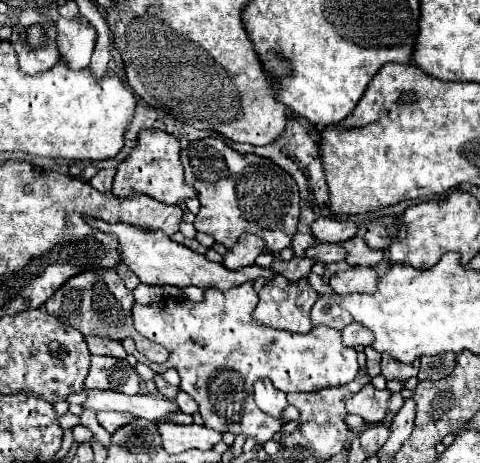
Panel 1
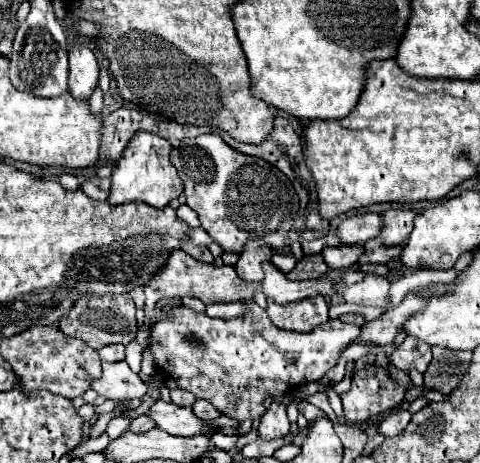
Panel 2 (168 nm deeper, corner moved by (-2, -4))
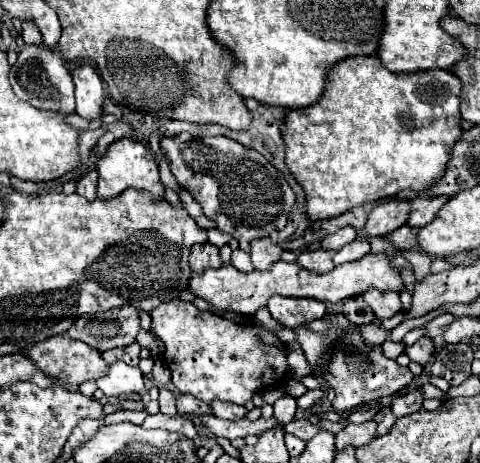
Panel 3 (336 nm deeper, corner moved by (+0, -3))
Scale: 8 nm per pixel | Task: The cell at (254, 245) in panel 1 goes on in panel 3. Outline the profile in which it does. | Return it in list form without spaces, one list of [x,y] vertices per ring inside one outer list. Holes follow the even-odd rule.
[[[270,238],[252,240],[250,248],[252,248],[250,258],[252,258],[254,270],[268,270],[270,264],[280,260],[280,254],[282,254],[282,248],[278,244],[274,244]]]

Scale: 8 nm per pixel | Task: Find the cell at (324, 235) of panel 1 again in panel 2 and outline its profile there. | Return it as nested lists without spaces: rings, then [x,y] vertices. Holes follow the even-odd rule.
[[[362,213],[346,219],[336,229],[336,235],[342,243],[354,245],[354,243],[366,243],[368,239],[374,239],[380,235],[382,229],[382,215],[380,213]]]

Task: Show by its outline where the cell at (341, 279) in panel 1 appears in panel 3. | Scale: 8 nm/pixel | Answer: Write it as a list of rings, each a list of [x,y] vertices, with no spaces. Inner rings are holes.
[[[366,290],[362,294],[364,302],[368,302],[368,306],[372,308],[372,312],[378,318],[392,318],[394,314],[398,314],[402,310],[402,302],[400,296],[396,292],[382,292],[382,290]]]

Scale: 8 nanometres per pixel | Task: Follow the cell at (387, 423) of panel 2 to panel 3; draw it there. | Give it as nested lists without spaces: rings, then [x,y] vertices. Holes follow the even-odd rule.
[[[414,390],[414,392],[408,392],[408,394],[402,394],[402,396],[396,396],[392,400],[392,414],[396,418],[402,418],[402,416],[408,416],[408,414],[414,414],[416,410],[422,408],[422,394],[420,390]]]

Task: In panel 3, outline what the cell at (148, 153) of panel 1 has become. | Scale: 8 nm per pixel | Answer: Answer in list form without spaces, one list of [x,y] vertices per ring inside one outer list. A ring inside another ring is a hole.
[[[122,138],[110,144],[108,152],[96,164],[96,170],[100,176],[98,178],[98,198],[110,200],[110,198],[120,196],[128,188],[136,188],[136,190],[150,192],[154,200],[164,200],[164,184],[160,182],[158,162],[138,138]]]

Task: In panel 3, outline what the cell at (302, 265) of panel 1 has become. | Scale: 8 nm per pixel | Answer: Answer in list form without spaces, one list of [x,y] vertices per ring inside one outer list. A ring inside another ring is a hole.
[[[326,250],[302,252],[296,262],[298,262],[304,270],[310,270],[310,272],[314,272],[314,274],[324,274],[324,272],[328,272],[328,270],[334,268],[334,264],[332,264],[332,254],[334,254],[334,252],[326,252]]]

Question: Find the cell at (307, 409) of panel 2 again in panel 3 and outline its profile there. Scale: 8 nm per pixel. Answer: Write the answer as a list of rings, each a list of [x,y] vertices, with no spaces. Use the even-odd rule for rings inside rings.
[[[366,408],[366,410],[356,410],[348,414],[346,424],[362,424],[366,420],[372,420],[372,416],[378,412],[378,408]]]

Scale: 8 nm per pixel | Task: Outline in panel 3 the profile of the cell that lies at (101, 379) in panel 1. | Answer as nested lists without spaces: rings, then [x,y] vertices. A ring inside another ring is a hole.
[[[114,362],[108,368],[108,374],[96,380],[104,396],[122,396],[122,394],[144,394],[144,376],[138,366],[128,366],[126,362]]]

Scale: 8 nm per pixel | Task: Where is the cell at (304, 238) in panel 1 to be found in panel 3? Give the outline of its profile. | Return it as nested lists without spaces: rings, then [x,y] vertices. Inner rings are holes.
[[[342,228],[339,231],[329,234],[321,242],[321,248],[324,250],[338,250],[344,244],[352,242],[356,238],[356,230],[354,228]]]

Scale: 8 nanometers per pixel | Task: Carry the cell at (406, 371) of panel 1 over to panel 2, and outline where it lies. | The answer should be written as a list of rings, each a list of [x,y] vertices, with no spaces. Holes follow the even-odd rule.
[[[406,337],[404,343],[400,343],[396,347],[396,351],[390,355],[390,363],[398,369],[418,369],[418,371],[426,371],[426,367],[430,365],[432,353],[430,353],[430,345],[424,343],[422,339],[416,337]]]

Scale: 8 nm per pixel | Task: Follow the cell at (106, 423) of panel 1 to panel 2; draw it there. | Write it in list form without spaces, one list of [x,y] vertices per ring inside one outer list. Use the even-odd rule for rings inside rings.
[[[140,415],[140,417],[136,417],[136,419],[132,421],[130,431],[134,431],[134,433],[142,433],[142,431],[150,431],[150,429],[154,429],[154,427],[156,427],[156,423],[152,421],[152,417],[148,417],[148,415]]]

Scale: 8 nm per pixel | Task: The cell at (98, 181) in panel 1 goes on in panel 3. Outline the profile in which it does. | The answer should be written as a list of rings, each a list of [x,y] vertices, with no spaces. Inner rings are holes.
[[[92,170],[76,182],[76,192],[88,200],[96,200],[96,182],[98,182],[98,174],[96,170]]]

